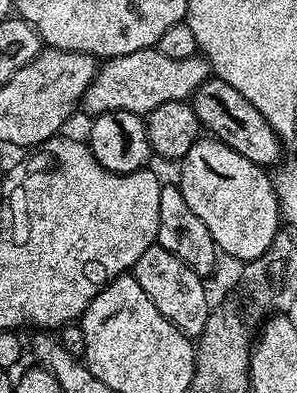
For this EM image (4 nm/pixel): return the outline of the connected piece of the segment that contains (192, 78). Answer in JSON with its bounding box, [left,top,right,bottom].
[81,47,211,115]

